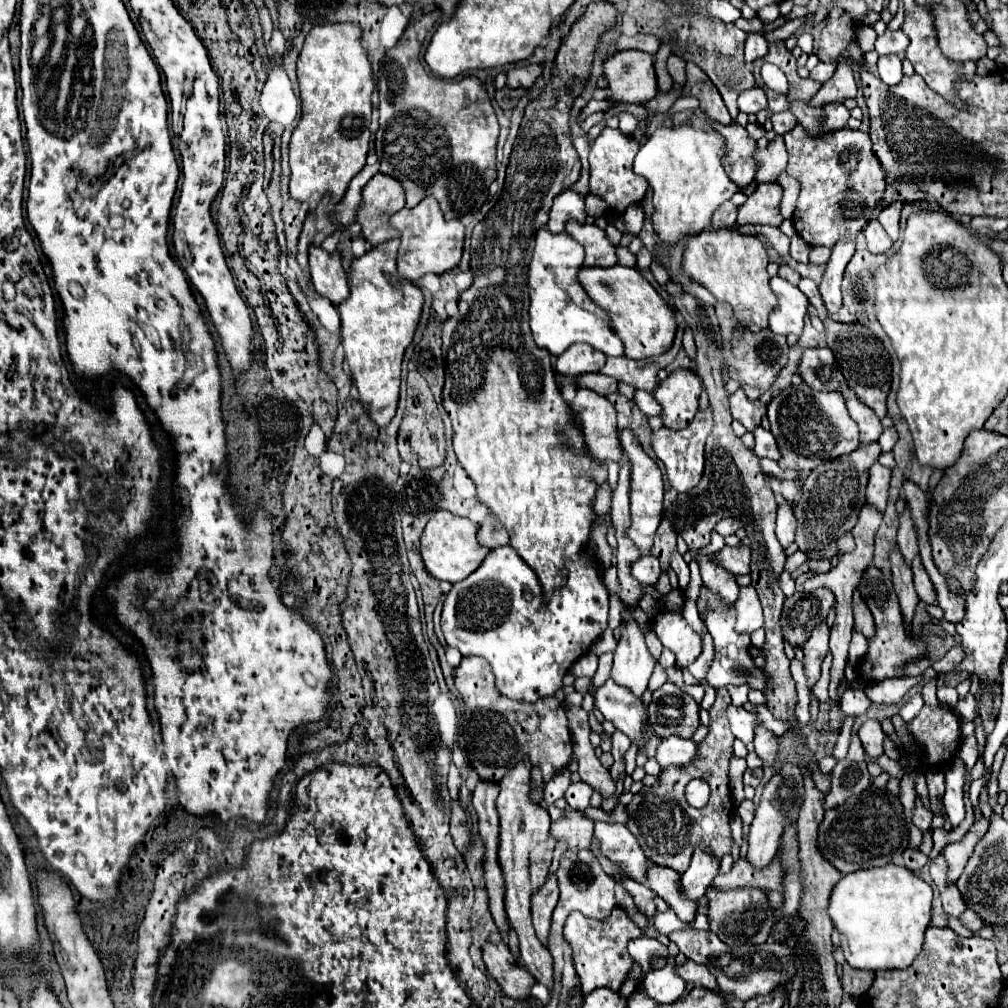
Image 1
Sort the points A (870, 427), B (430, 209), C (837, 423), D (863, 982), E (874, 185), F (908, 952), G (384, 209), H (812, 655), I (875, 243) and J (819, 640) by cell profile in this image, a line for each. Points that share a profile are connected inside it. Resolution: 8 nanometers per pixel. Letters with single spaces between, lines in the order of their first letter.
A
B
C
D
E
F
G
H J
I

